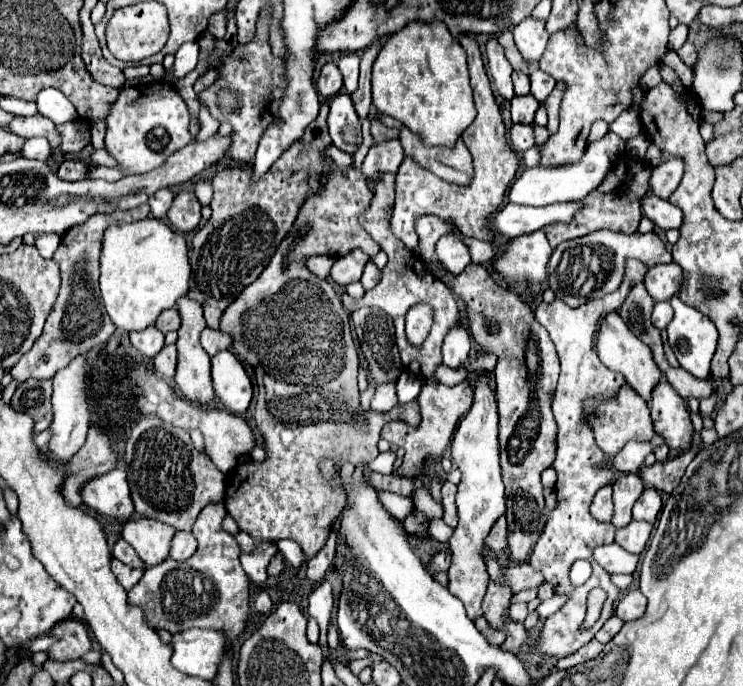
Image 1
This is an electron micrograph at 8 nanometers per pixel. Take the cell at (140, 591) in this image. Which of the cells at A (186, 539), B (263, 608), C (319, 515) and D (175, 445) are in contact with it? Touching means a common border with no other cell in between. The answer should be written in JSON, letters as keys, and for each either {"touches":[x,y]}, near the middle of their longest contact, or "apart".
{"A":{"touches":[193,554]},"B":{"touches":[251,603]},"C":{"touches":[225,507]},"D":{"touches":[202,509]}}

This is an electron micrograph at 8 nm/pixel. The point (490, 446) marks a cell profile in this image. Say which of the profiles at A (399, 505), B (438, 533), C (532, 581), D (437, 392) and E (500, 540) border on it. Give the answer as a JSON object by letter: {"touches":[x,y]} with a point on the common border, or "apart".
{"A":"apart","B":{"touches":[449,537]},"C":{"touches":[488,571]},"D":{"touches":[462,416]},"E":{"touches":[491,528]}}

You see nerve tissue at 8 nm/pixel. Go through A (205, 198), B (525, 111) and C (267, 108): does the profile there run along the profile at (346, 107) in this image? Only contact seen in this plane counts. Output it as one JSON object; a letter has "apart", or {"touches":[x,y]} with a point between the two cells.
{"A":"apart","B":"apart","C":"apart"}

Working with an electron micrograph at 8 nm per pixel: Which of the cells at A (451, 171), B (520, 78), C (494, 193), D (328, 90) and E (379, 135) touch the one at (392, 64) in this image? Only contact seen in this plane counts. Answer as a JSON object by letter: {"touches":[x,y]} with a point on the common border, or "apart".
{"A":{"touches":[428,145]},"B":"apart","C":{"touches":[470,86]},"D":"apart","E":{"touches":[376,109]}}

